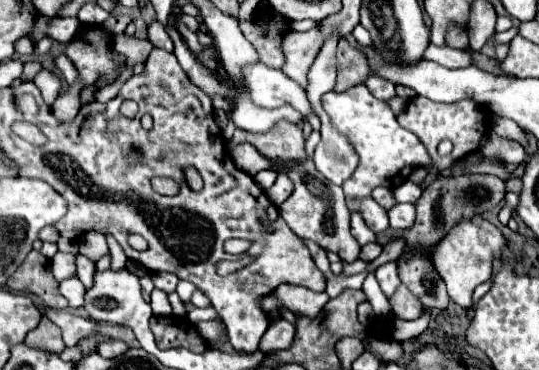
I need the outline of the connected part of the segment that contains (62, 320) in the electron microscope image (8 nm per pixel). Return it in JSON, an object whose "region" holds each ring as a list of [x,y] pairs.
{"region":[[[47,309],[45,315],[47,315],[55,325],[61,327],[65,347],[75,347],[79,339],[83,339],[83,337],[95,333],[91,319],[83,319],[83,317],[73,315],[73,313],[65,311],[65,309],[59,309],[59,311]]]}

